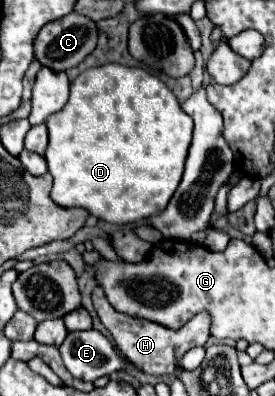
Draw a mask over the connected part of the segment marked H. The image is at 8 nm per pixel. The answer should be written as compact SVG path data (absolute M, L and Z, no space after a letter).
M98 286L92 292L92 302L94 302L94 308L96 308L96 314L98 314L100 322L112 334L112 338L116 342L116 348L124 354L124 358L130 360L142 372L152 374L152 376L172 376L176 370L180 370L180 366L178 366L180 358L190 348L204 346L208 336L210 336L210 316L208 316L208 312L196 314L180 330L170 330L170 328L164 328L162 324L150 322L150 320L138 320L138 318L130 318L126 314L118 314L112 308L112 304L108 304L108 298L104 296L104 290L98 288Z

